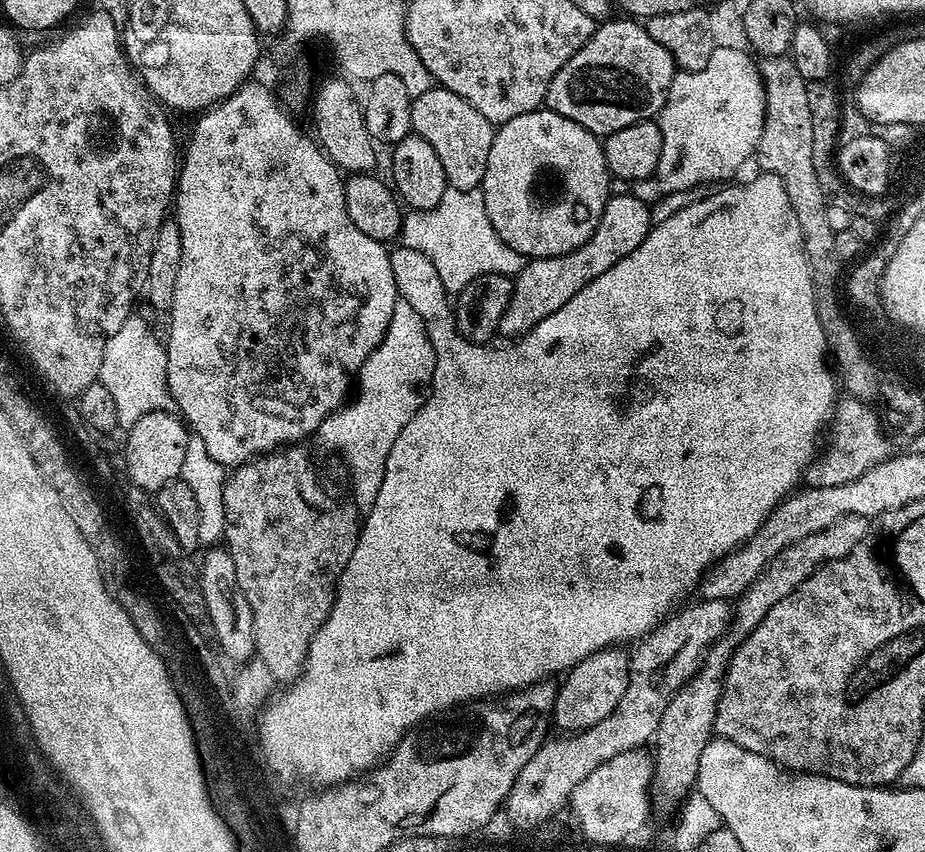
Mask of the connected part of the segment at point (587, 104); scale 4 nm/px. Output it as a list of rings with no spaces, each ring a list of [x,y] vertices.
[[[609,18],[552,76],[547,107],[601,138],[622,126],[659,117],[678,71],[666,46],[658,46],[643,23],[632,18]]]

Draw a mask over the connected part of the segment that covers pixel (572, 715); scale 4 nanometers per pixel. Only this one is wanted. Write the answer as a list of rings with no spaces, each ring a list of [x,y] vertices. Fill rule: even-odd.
[[[613,646],[603,648],[586,658],[582,658],[573,668],[568,669],[561,683],[556,689],[556,705],[552,711],[552,724],[560,727],[564,734],[581,732],[609,716],[622,702],[622,694],[626,694],[628,685],[628,666],[630,656],[623,647]]]

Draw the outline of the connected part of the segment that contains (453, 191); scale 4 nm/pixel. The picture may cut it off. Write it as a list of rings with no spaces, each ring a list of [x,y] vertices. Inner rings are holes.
[[[447,188],[442,194],[442,199],[438,201],[438,206],[431,210],[409,211],[400,221],[400,235],[403,247],[410,250],[422,250],[430,262],[438,269],[438,278],[442,278],[442,286],[450,294],[459,294],[463,288],[472,280],[477,280],[479,276],[489,276],[495,272],[501,272],[503,276],[515,277],[517,272],[524,269],[526,260],[502,238],[498,238],[498,230],[490,226],[490,214],[486,214],[486,202],[484,194],[480,188],[462,190],[461,188]]]

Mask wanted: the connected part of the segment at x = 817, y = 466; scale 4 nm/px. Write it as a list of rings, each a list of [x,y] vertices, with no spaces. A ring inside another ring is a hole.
[[[845,395],[832,411],[831,432],[832,437],[828,440],[828,449],[825,452],[823,449],[822,454],[817,455],[804,474],[803,483],[807,487],[842,486],[846,482],[854,482],[854,478],[862,478],[866,470],[878,466],[890,455],[887,440],[889,437],[882,427],[882,420],[877,409],[871,403]]]

